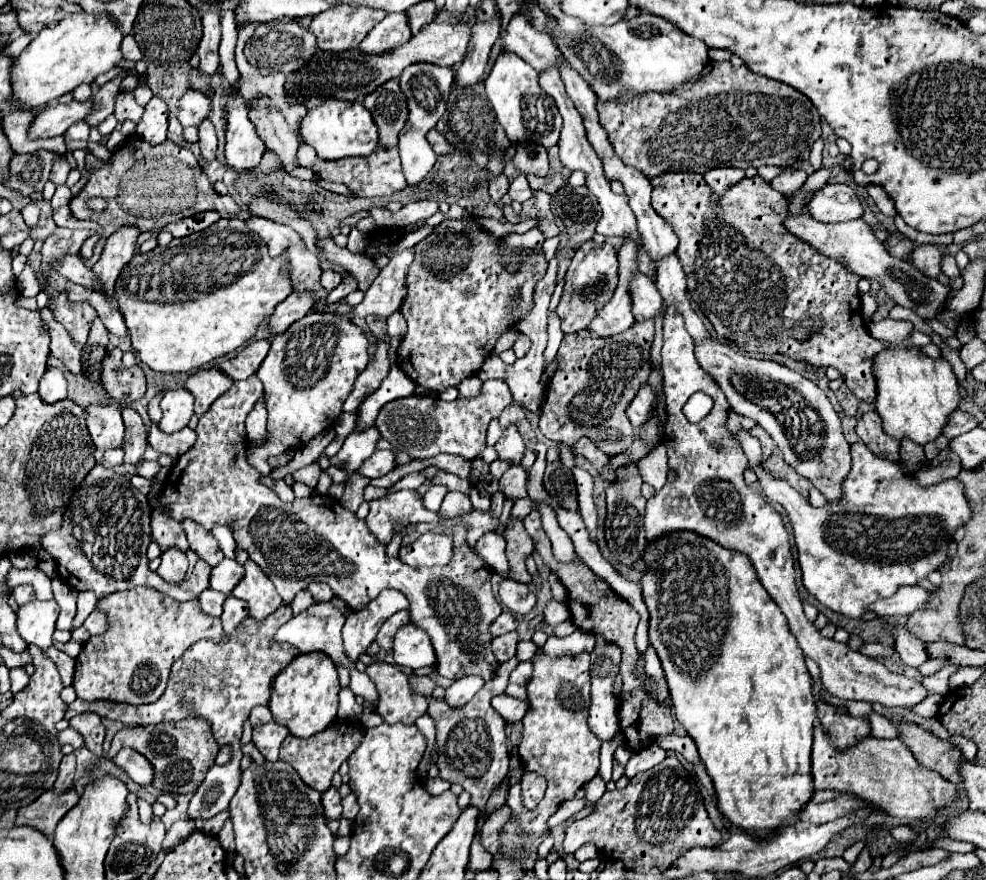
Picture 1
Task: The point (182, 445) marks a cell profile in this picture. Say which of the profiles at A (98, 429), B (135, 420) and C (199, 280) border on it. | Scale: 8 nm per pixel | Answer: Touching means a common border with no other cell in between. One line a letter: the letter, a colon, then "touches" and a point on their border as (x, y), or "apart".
A: apart
B: touches (147, 438)
C: apart

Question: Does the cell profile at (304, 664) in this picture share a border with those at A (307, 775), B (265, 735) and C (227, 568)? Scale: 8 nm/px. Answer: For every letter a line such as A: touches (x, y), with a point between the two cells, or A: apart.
A: touches (309, 736)
B: touches (283, 725)
C: apart

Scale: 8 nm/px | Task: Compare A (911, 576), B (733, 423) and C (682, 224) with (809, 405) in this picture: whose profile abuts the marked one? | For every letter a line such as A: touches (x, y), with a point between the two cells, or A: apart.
A: touches (844, 478)
B: touches (743, 416)
C: touches (743, 351)

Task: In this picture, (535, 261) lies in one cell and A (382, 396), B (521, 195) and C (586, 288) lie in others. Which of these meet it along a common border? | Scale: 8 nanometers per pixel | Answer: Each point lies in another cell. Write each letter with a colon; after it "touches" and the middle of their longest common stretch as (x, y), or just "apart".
A: touches (405, 373)
B: apart
C: apart

